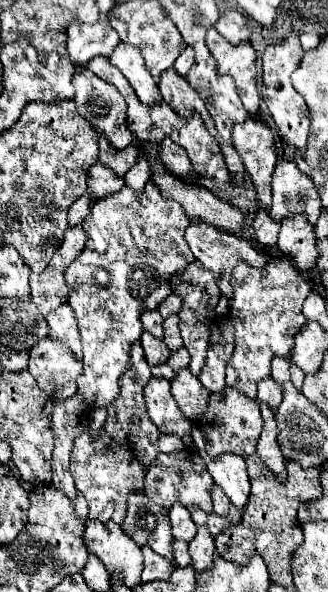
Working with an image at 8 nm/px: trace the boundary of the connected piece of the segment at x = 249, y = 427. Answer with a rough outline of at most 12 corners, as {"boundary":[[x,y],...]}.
{"boundary":[[237,387],[211,393],[199,421],[211,459],[255,453],[259,403]]}

